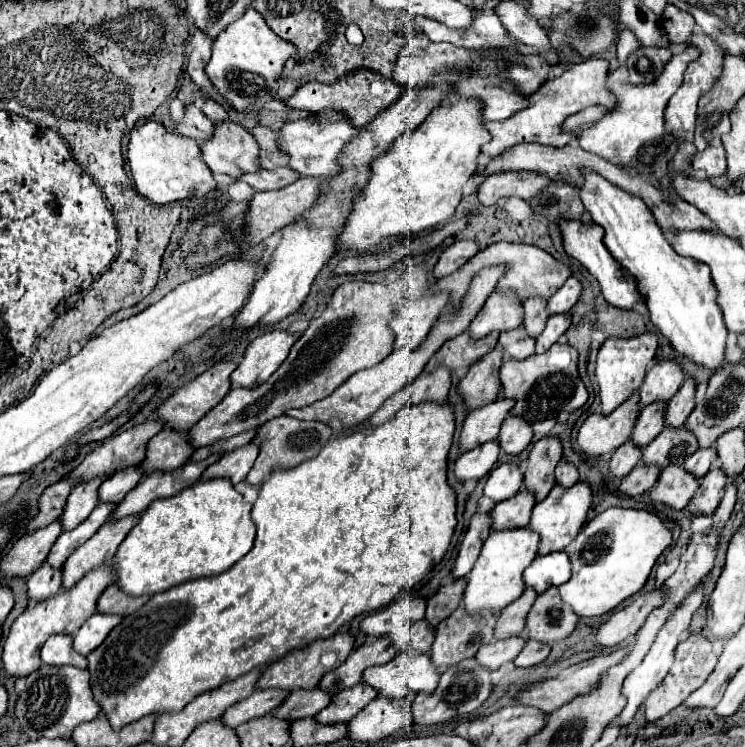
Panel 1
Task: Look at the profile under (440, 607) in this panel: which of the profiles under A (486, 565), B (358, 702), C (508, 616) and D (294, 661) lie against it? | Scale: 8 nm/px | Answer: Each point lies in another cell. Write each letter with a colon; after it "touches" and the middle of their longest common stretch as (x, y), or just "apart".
A: touches (463, 591)
B: apart
C: apart
D: apart

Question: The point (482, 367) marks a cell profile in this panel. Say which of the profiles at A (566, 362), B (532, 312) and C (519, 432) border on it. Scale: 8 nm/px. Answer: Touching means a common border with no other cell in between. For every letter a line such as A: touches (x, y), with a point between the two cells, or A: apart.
A: touches (499, 379)
B: apart
C: apart

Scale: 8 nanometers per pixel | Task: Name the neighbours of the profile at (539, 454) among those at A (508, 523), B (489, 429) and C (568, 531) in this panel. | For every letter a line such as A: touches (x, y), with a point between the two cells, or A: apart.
A: touches (531, 494)
B: apart
C: touches (547, 495)

